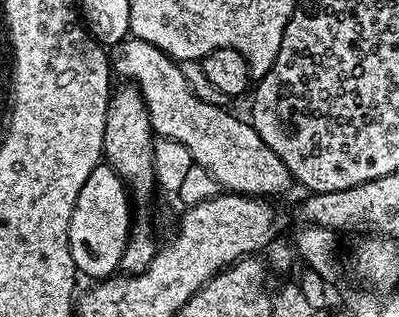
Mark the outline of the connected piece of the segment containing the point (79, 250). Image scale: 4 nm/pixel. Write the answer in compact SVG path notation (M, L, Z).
M95 171L76 199L70 220L70 250L75 266L86 277L108 278L119 268L132 224L132 205L123 182L113 172Z

